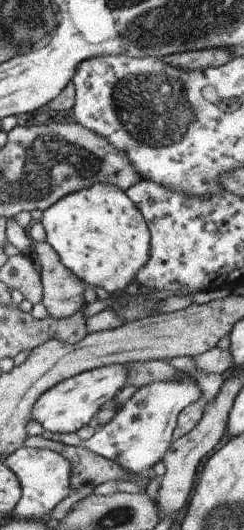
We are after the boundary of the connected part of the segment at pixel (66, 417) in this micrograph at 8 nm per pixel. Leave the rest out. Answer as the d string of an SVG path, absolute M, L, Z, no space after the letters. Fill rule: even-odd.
M125 363L104 365L84 371L47 390L35 402L32 419L52 433L77 433L83 426L94 423L99 410L107 402L113 401L118 392L128 384L127 378L128 366Z

